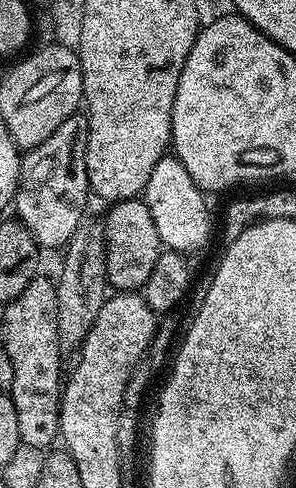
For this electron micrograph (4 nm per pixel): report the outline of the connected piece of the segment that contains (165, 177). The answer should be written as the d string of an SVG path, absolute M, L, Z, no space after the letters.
M165 155L153 167L149 174L149 183L143 188L141 200L149 207L149 215L153 215L153 223L157 226L157 235L161 243L170 252L192 255L198 249L203 249L207 245L207 240L211 237L211 213L207 210L208 198L203 190L193 183L193 175L185 171L185 163L181 163L179 158L174 155Z

